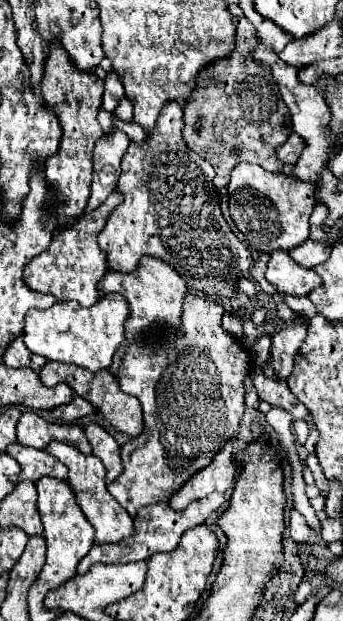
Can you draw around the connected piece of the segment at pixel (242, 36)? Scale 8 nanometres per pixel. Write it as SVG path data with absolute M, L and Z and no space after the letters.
M239 16L233 20L237 28L235 50L225 62L209 64L197 76L197 90L185 106L183 138L193 152L203 156L217 172L213 184L225 188L229 174L237 162L259 164L269 172L279 172L283 162L275 150L285 144L291 132L289 108L285 106L269 68L263 68L253 60L251 52L257 48L257 36L253 24Z

